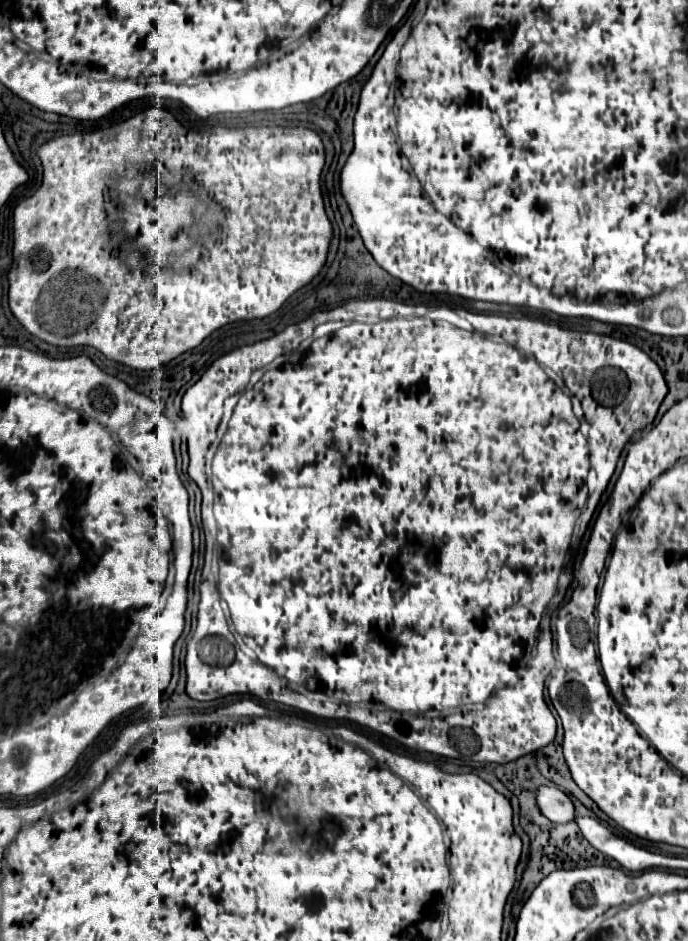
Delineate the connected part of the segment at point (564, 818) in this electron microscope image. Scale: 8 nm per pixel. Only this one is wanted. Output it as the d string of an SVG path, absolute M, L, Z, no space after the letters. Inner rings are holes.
M555 786L539 788L537 806L541 814L555 824L569 824L575 820L575 806L571 798L567 798L567 794Z

